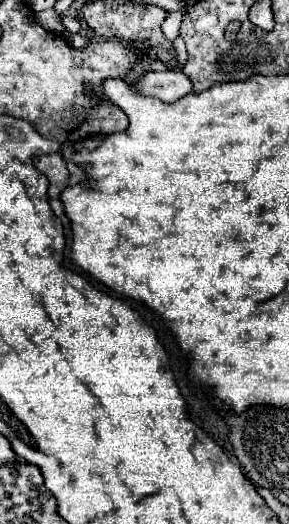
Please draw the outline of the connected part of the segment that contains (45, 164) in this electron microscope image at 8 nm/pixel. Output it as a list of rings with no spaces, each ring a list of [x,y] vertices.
[[[47,154],[47,156],[39,156],[33,160],[33,166],[37,166],[37,170],[41,170],[47,180],[49,180],[49,190],[47,194],[51,198],[57,198],[59,192],[67,186],[67,166],[65,160],[61,158],[61,154]]]

